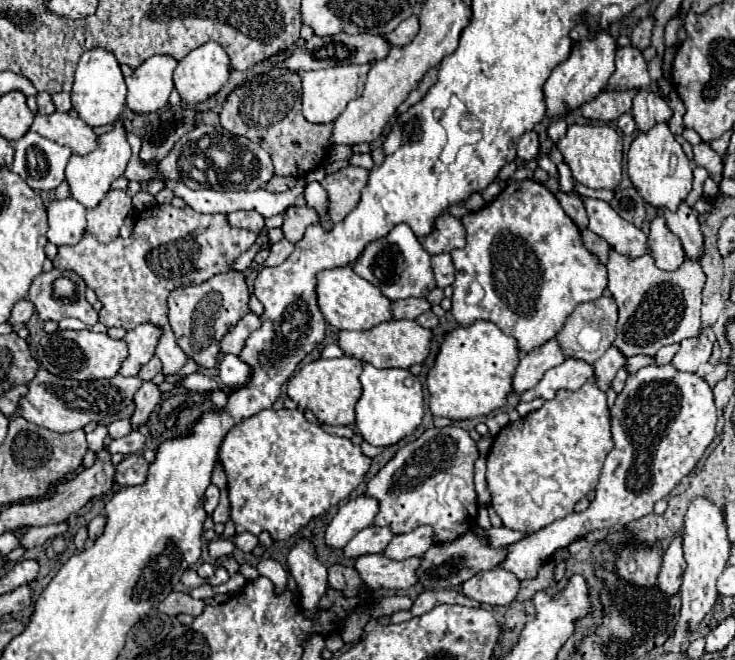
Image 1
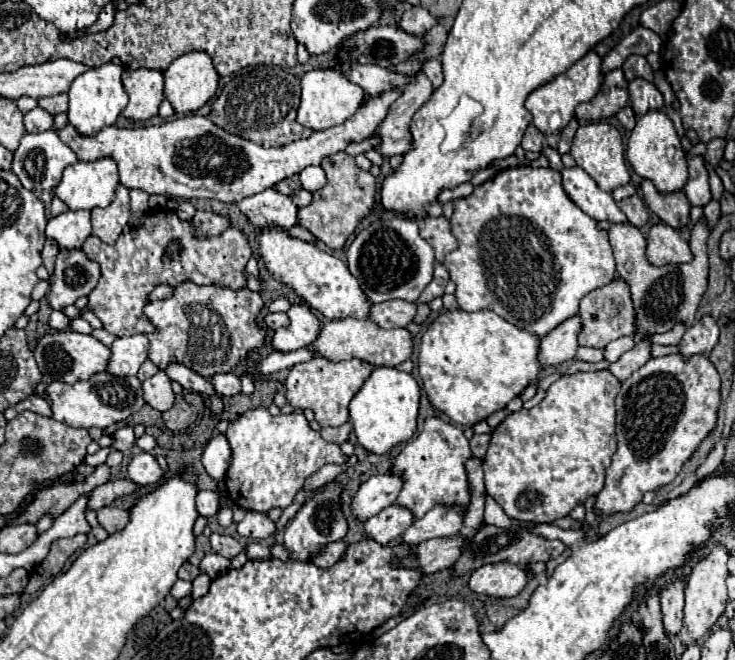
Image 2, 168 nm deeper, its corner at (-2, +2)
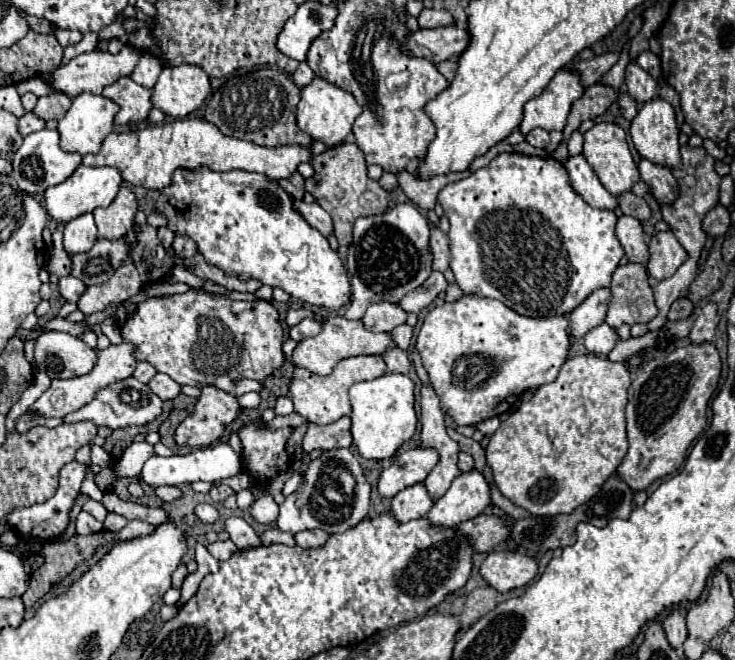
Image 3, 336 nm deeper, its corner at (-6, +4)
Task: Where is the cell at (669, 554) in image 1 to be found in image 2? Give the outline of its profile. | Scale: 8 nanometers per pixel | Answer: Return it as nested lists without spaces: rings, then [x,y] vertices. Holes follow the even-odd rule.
[[[672,581],[666,585],[666,589],[660,593],[660,605],[662,605],[662,617],[664,617],[664,629],[670,635],[678,635],[682,629],[682,607],[684,607],[684,583]]]

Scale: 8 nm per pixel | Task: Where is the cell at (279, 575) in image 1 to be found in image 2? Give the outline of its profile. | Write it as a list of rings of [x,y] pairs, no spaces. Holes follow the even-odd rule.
[[[248,543],[246,545],[246,555],[252,559],[270,559],[270,549],[260,545],[260,543]]]

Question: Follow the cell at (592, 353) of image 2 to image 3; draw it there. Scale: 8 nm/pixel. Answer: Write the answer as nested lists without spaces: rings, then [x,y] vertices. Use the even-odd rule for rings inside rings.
[[[606,323],[590,329],[590,331],[584,335],[584,347],[586,347],[590,353],[602,355],[602,357],[606,357],[606,355],[614,349],[616,341],[618,341],[616,331],[610,329],[610,327],[606,327]]]

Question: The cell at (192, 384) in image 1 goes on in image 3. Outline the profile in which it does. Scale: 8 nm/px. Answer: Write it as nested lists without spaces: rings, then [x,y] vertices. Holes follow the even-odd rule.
[[[238,379],[234,383],[234,393],[236,397],[248,393],[248,391],[260,391],[260,383],[258,381],[252,381],[252,379]]]

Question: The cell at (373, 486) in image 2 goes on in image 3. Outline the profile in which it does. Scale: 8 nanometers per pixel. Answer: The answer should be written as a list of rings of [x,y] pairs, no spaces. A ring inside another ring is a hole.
[[[410,449],[398,455],[388,469],[382,471],[378,479],[378,493],[380,497],[394,497],[406,487],[422,483],[426,475],[438,461],[438,453],[434,449]]]

